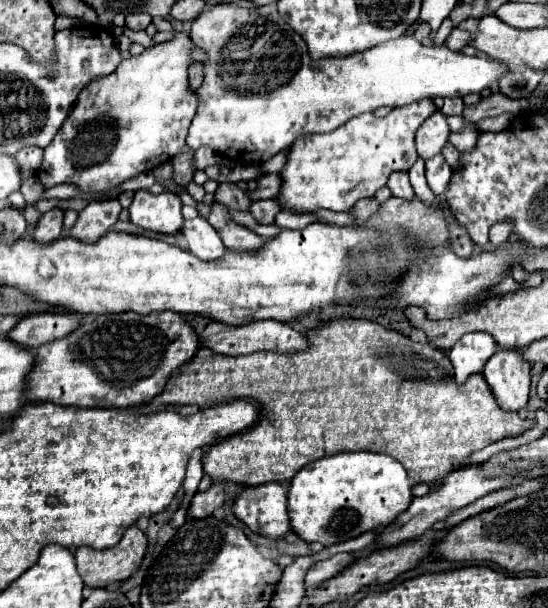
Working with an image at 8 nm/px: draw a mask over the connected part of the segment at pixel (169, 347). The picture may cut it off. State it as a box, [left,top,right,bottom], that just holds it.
[28,312,196,408]

